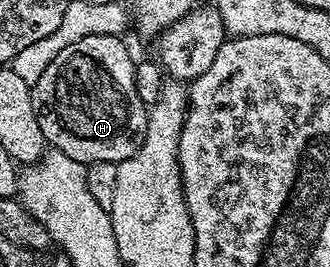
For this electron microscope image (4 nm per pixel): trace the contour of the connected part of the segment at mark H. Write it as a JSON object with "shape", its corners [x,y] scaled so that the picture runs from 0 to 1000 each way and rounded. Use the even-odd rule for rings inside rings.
{"shape":[[[255,131],[255,146],[230,146],[230,161],[206,161],[145,251],[121,281],[121,296],[100,307],[94,356],[97,401],[103,404],[109,446],[118,449],[121,487],[130,491],[130,517],[142,547],[161,551],[173,569],[206,581],[206,596],[230,596],[252,610],[279,603],[385,603],[406,569],[430,547],[430,528],[442,517],[442,446],[448,434],[445,382],[430,382],[430,363],[418,352],[418,318],[406,307],[406,228],[394,217],[394,199],[367,169],[367,150],[339,131]]]}

